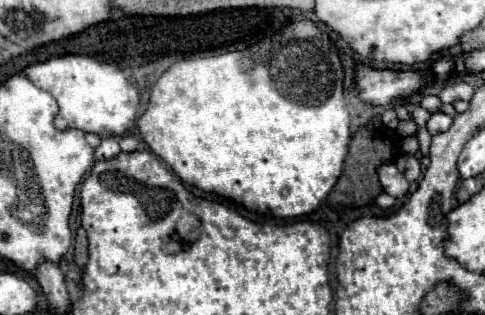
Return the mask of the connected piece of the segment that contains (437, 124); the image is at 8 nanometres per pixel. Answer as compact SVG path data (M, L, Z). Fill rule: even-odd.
M431 114L431 118L427 120L427 130L431 136L435 136L439 132L445 132L451 126L451 122L453 118L447 114Z

